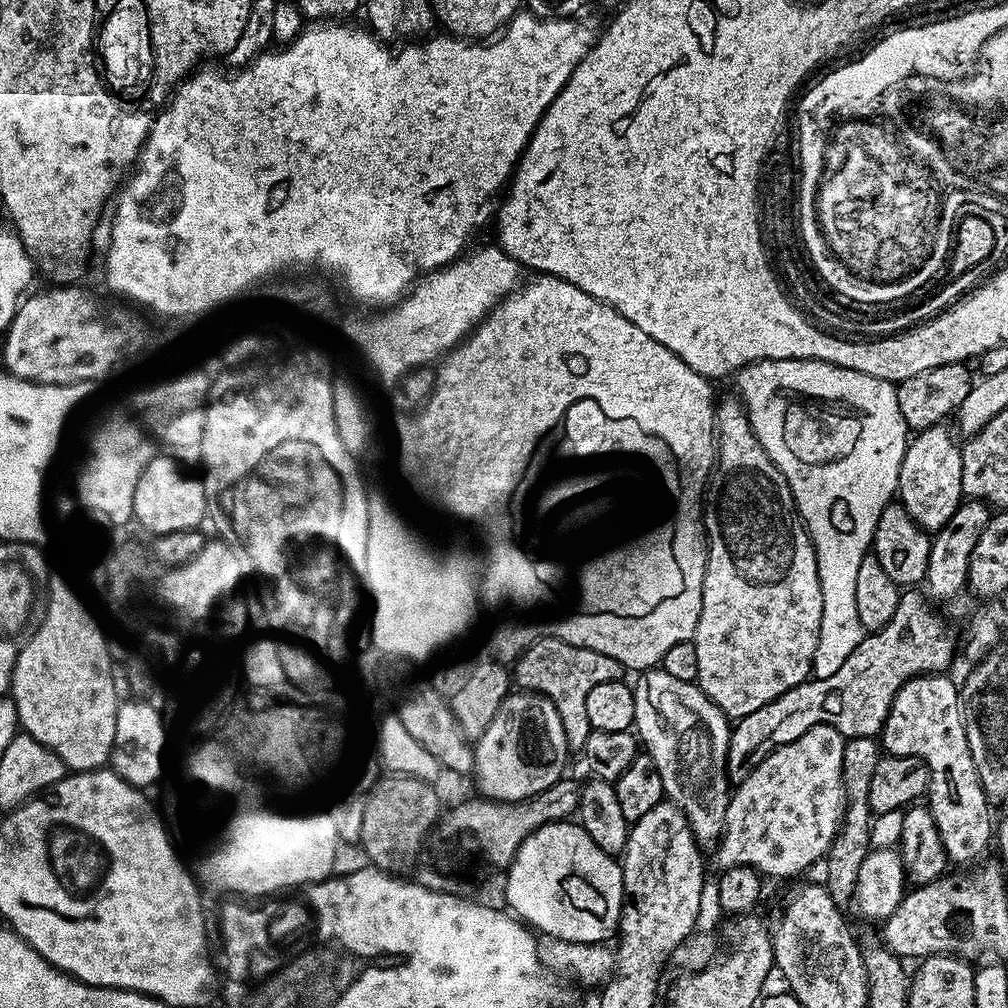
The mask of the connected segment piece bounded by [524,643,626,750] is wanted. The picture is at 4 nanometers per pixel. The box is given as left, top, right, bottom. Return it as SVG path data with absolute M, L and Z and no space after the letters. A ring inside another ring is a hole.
M557 643L549 652L544 652L524 672L524 684L533 693L545 696L556 703L556 709L562 714L566 726L568 743L573 749L583 749L588 736L594 731L590 718L586 718L586 700L590 690L602 686L611 680L624 680L626 669L606 654L598 654L589 648L579 648L569 644Z

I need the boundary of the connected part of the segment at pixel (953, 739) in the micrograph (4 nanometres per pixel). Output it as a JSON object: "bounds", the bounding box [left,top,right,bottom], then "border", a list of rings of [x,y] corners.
{"bounds":[882,676,994,866],"border":[[[921,676],[898,690],[884,723],[882,748],[890,756],[917,756],[924,761],[928,768],[926,807],[932,811],[949,861],[956,866],[968,866],[980,858],[975,856],[987,850],[988,843],[993,843],[994,816],[992,820],[988,813],[990,801],[978,778],[970,742],[966,742],[962,692],[950,677]]]}

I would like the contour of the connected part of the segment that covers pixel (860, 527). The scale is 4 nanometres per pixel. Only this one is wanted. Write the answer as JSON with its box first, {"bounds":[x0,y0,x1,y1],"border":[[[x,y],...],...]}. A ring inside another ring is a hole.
{"bounds":[735,360,910,650],"border":[[[758,360],[754,364],[747,364],[735,373],[735,380],[737,386],[740,387],[739,399],[743,400],[748,410],[750,426],[758,440],[762,442],[766,454],[770,454],[774,466],[782,470],[792,491],[796,511],[800,513],[800,518],[804,522],[804,527],[808,529],[808,536],[816,551],[818,582],[822,586],[822,626],[818,630],[818,650],[854,650],[858,647],[858,642],[862,642],[866,635],[866,630],[861,620],[858,619],[858,601],[854,598],[854,593],[858,591],[858,570],[862,567],[862,558],[870,555],[874,526],[878,526],[878,518],[882,518],[882,510],[886,510],[886,506],[893,503],[897,495],[902,462],[910,439],[908,423],[906,418],[902,418],[902,409],[898,407],[896,384],[882,378],[870,378],[870,374],[862,374],[858,370],[846,370],[821,360]]]}

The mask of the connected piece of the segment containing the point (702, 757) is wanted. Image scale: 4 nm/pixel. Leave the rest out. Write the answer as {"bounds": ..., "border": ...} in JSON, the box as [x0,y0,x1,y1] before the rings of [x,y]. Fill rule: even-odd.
{"bounds":[635,670,733,850],"border":[[[648,670],[643,673],[644,681],[636,694],[635,735],[642,745],[643,751],[652,757],[658,774],[662,778],[662,786],[667,799],[678,805],[690,822],[690,830],[694,834],[701,849],[712,850],[719,845],[724,837],[726,826],[726,810],[730,799],[730,781],[728,778],[728,747],[732,737],[733,725],[729,717],[708,695],[702,691],[699,684],[681,682],[662,670]]]}

